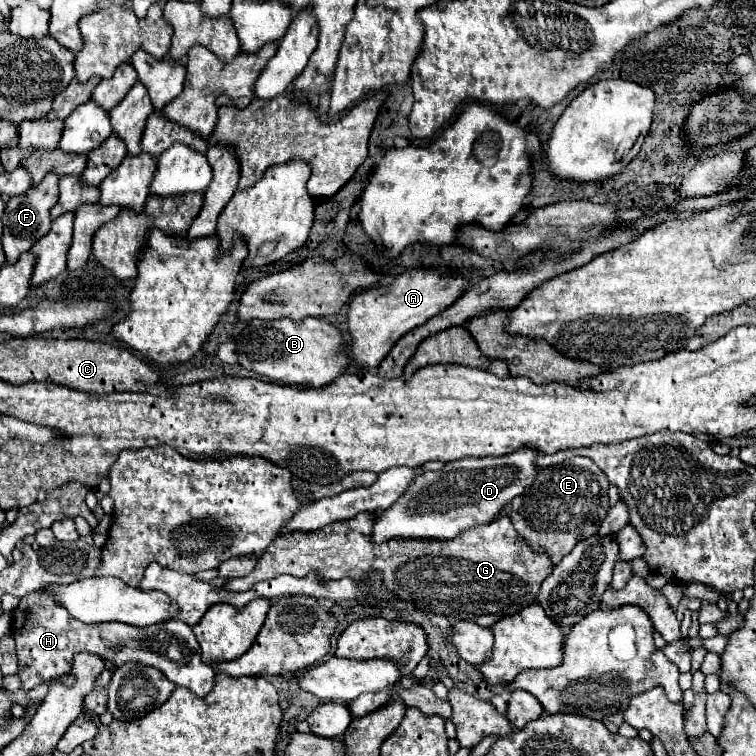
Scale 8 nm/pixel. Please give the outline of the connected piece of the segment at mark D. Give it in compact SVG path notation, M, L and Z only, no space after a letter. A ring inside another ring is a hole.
M527 447L501 457L465 457L445 463L441 471L429 471L417 477L399 501L377 513L373 539L377 543L395 537L453 539L465 529L491 523L525 487L529 487L529 483L533 483L539 471L535 465L539 455L541 451Z

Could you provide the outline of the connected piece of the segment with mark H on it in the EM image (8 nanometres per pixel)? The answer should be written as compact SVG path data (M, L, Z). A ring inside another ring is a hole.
M41 591L23 597L13 609L11 617L11 633L17 643L19 677L23 681L23 689L33 689L43 681L71 673L73 655L77 653L93 653L115 667L121 667L129 661L151 665L163 671L171 683L185 687L199 697L205 697L213 687L215 671L201 659L199 643L191 627L181 621L169 619L165 623L155 623L153 627L133 627L125 623L85 625L73 619L61 605L55 603L55 599Z

